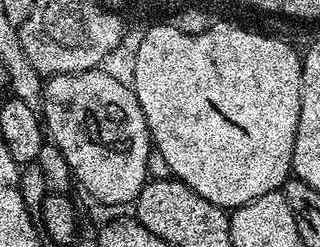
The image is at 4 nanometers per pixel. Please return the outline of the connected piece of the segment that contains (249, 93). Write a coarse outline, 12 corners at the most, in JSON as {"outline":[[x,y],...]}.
{"outline":[[232,21],[151,31],[154,150],[234,209],[292,174],[303,61]]}

